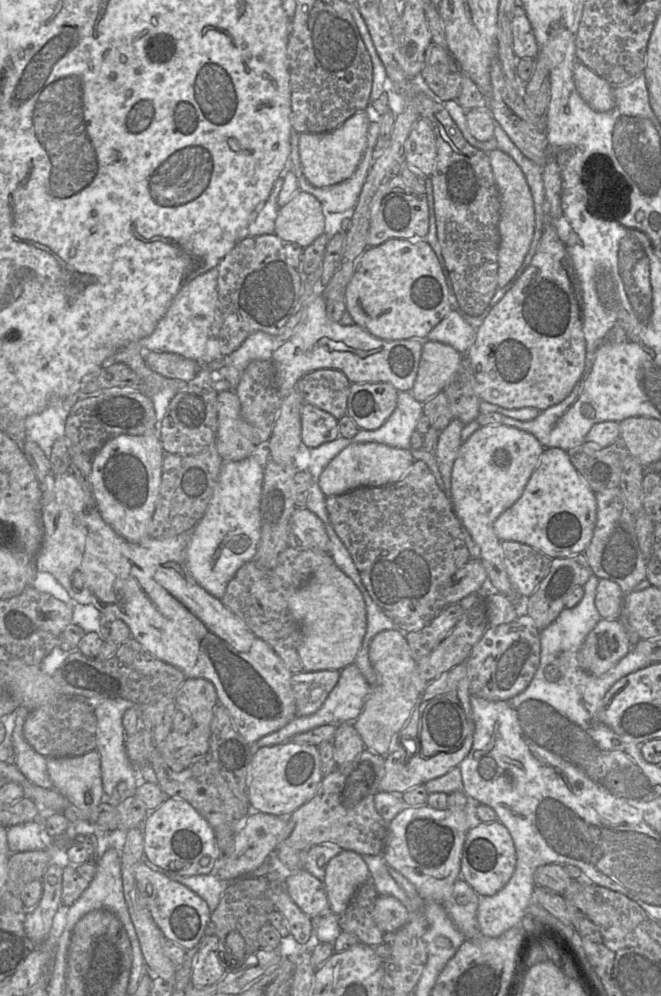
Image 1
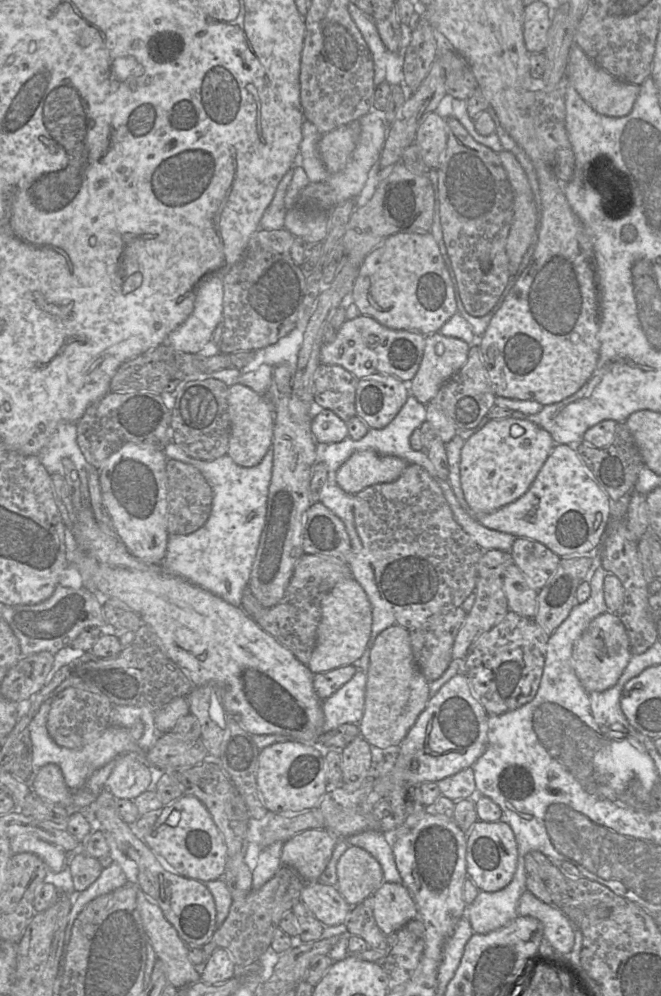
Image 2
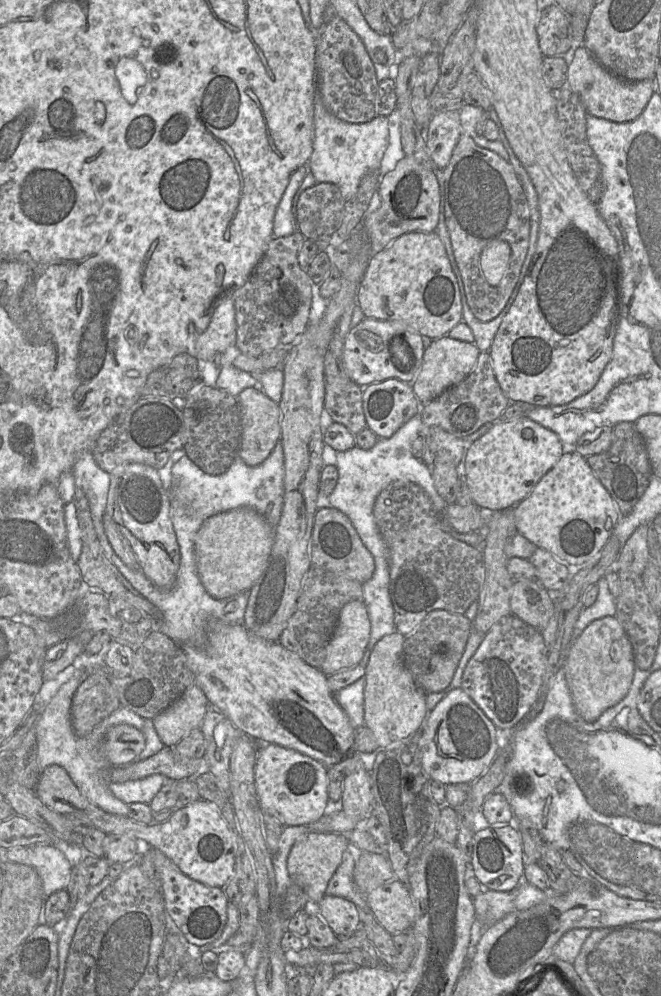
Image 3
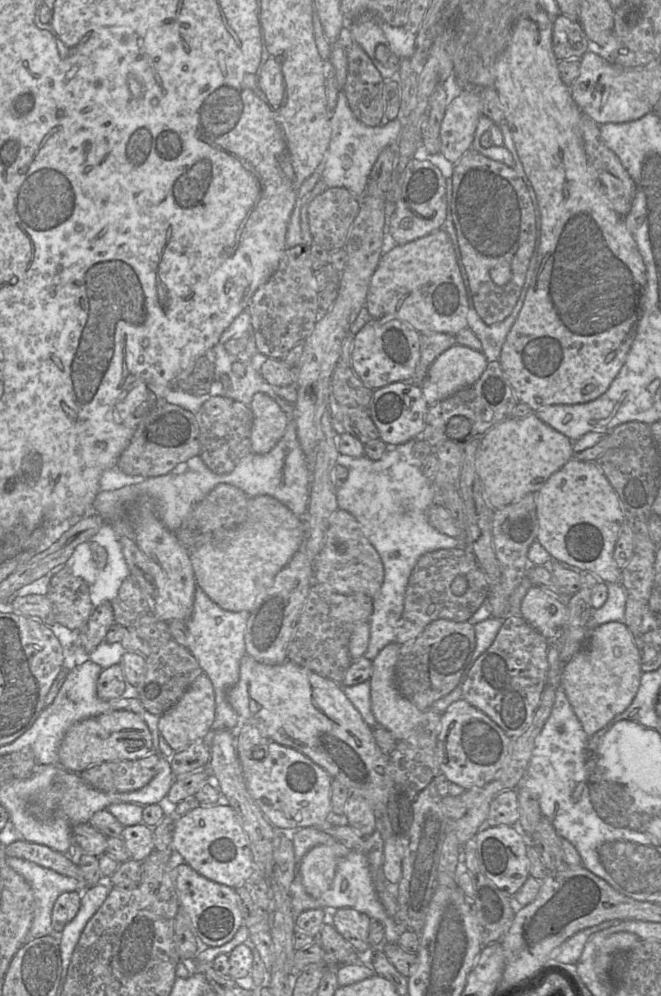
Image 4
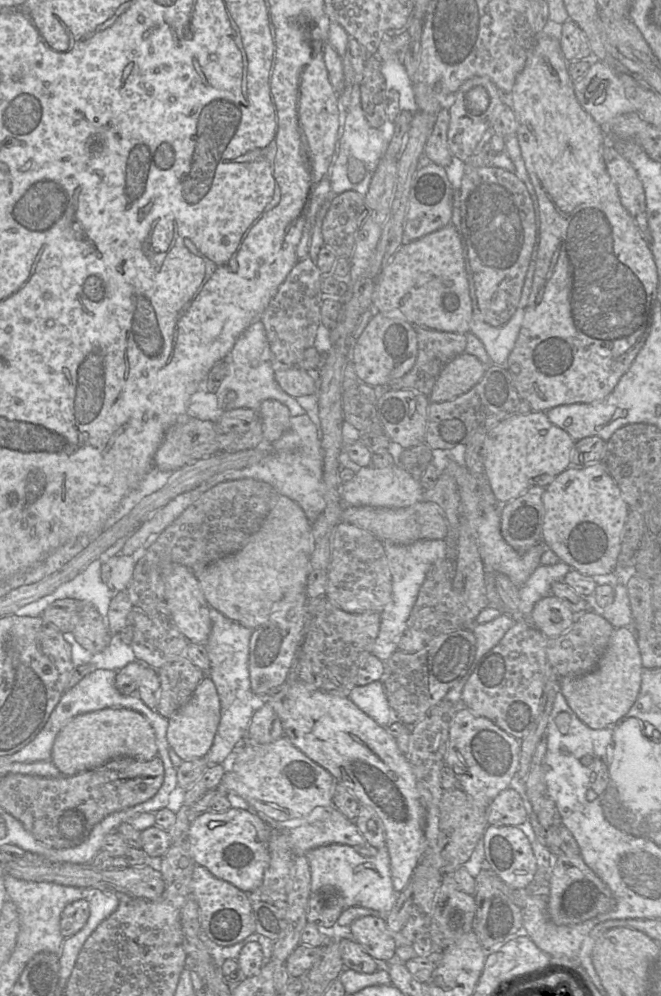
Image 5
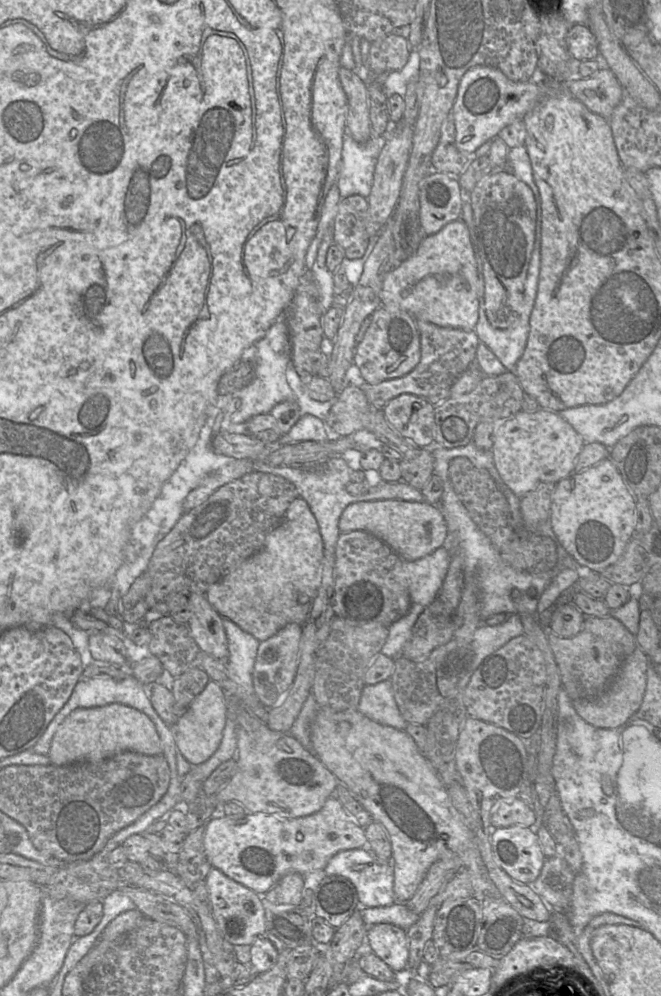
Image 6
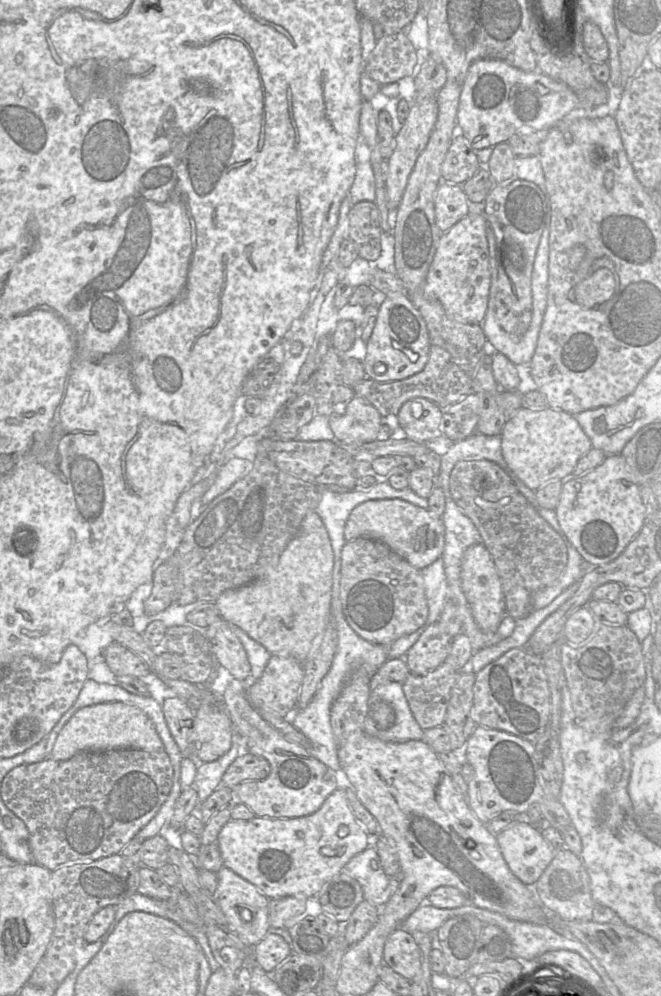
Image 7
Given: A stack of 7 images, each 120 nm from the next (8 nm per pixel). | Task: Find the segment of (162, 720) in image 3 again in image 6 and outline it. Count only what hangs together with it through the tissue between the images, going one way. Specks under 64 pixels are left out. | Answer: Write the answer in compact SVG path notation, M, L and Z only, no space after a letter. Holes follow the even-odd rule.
M210 680L203 691L194 698L186 713L171 727L177 749L192 766L205 762L219 747L225 722L224 692L215 681Z

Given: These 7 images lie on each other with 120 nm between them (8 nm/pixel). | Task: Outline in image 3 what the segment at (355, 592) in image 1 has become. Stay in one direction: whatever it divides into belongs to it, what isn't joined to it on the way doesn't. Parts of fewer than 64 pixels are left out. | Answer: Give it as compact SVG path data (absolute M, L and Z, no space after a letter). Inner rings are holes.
M351 601L340 611L320 670L330 676L361 662L370 640L370 619L363 601Z

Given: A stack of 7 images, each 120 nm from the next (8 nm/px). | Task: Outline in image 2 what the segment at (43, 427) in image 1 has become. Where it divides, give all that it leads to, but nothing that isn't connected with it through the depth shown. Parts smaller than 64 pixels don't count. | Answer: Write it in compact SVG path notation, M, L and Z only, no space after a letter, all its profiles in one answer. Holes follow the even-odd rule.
M74 423L61 424L47 445L39 453L38 459L48 473L63 477L62 459L69 458L77 472L87 470L87 473L97 470L89 464L77 444L77 430Z

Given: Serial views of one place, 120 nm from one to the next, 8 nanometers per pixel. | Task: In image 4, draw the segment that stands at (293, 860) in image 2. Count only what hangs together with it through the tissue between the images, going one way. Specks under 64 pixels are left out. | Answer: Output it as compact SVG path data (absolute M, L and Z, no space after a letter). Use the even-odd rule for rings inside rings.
M344 844L317 845L302 858L298 871L306 892L313 898L320 898L326 892L336 874L339 861L349 853Z

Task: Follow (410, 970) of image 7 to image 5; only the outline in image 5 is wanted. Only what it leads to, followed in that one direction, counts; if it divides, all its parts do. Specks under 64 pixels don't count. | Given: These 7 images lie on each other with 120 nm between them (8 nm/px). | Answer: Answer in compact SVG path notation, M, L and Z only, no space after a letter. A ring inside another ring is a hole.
M363 916L350 926L351 938L375 960L389 962L395 956L396 940L383 917Z

